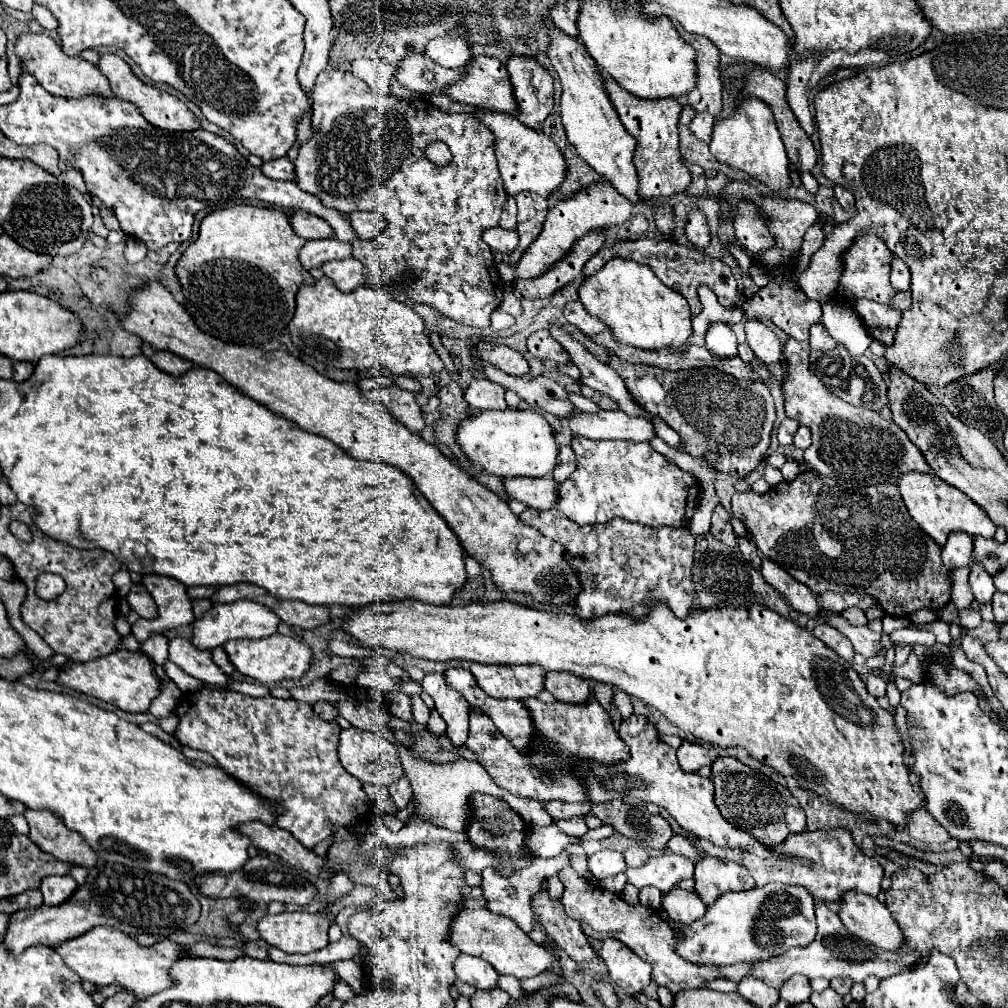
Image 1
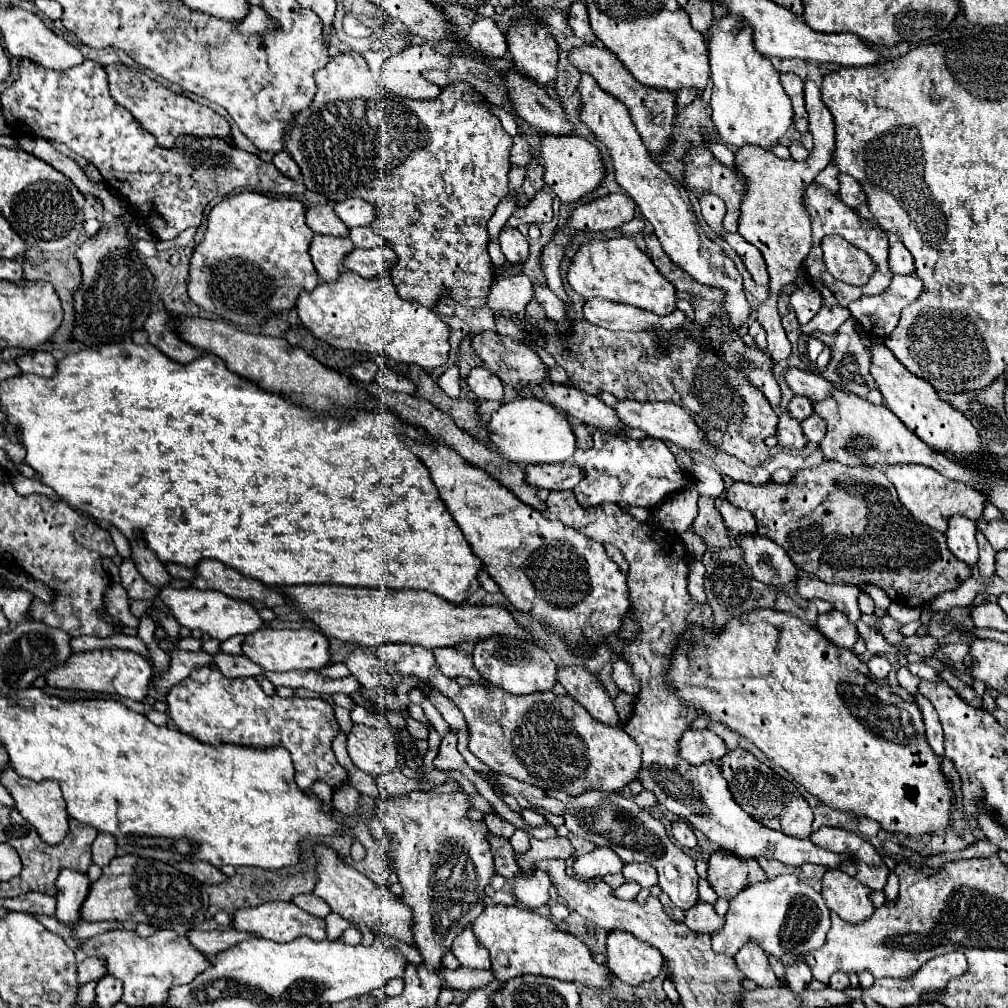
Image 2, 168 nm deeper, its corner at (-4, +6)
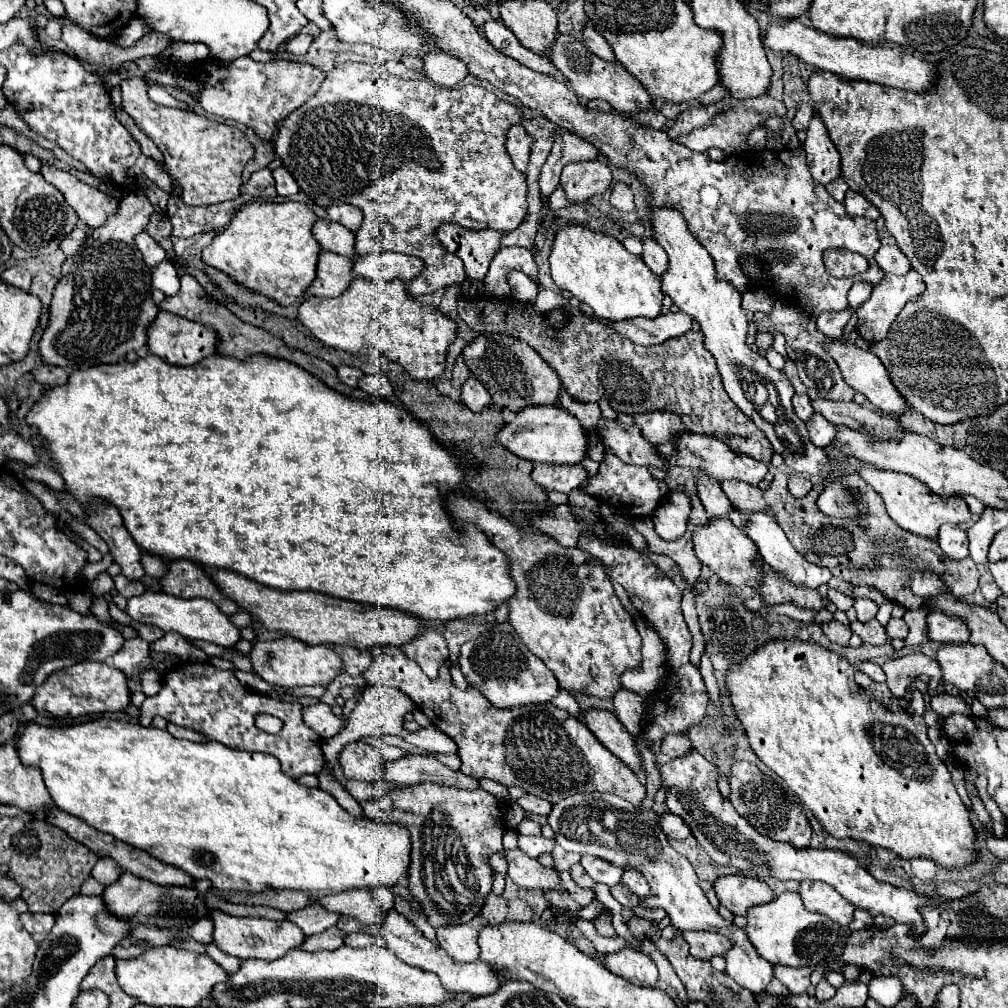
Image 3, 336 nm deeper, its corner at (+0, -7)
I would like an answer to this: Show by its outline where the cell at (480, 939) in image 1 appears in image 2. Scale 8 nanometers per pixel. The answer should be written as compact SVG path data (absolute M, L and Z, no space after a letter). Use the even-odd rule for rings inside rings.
M494 905L486 907L478 915L478 919L472 923L472 929L476 939L480 939L480 943L490 951L492 973L498 981L532 973L580 983L588 989L608 989L612 985L608 965L596 963L586 943L570 933L560 931L550 917L542 917L516 905Z

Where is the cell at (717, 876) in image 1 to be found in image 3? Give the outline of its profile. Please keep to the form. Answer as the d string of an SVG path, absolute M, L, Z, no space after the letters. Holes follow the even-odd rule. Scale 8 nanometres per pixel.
M742 874L720 876L714 882L720 906L728 908L736 916L744 916L746 910L754 904L764 904L774 900L770 886L758 878L746 878Z

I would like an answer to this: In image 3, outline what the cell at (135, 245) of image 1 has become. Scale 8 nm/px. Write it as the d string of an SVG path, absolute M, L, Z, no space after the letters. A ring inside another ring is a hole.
M162 260L152 270L152 284L158 290L162 290L166 296L176 296L176 292L180 290L180 280L178 280L176 268L168 260Z

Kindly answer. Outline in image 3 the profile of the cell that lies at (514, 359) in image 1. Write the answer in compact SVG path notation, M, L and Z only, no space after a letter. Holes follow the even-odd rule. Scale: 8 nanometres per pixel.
M482 334L466 344L462 356L472 376L486 386L492 396L492 404L498 408L510 408L512 412L518 412L524 406L551 405L558 400L562 384L558 374L526 342L518 338Z

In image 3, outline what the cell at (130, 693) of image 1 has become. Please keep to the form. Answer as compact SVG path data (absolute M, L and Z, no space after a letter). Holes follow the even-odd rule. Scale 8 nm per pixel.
M80 662L72 668L64 668L48 676L48 680L36 690L32 704L40 714L48 712L52 716L72 716L72 718L100 712L124 712L130 706L128 678L122 670L114 668L112 664Z

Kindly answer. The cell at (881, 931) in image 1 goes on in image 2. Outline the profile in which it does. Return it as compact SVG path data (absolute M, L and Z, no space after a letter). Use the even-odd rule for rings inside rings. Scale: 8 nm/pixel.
M826 871L820 879L822 897L830 911L840 915L848 923L862 923L874 913L874 907L868 899L870 889L858 883L854 877L844 871Z

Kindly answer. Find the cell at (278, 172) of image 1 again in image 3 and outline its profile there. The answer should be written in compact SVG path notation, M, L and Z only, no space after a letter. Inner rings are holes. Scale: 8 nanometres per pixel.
M284 166L276 168L276 170L272 172L272 176L274 176L276 190L278 190L280 196L292 196L292 194L298 192L298 184L294 182L294 178L290 176L290 172L288 172Z

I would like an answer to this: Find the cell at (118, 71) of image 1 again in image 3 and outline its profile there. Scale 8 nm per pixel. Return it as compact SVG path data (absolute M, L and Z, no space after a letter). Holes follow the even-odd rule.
M126 78L120 82L122 106L136 120L140 130L152 138L152 142L164 154L168 174L180 188L180 198L188 206L218 204L234 200L240 194L240 176L246 162L254 156L252 144L246 142L244 134L226 124L208 120L194 112L168 108L148 98L148 84L140 78Z

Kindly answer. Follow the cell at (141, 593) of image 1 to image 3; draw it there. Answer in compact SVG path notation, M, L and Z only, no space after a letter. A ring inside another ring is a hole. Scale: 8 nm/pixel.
M118 574L114 578L114 588L118 590L118 594L122 594L126 600L132 598L132 596L142 596L146 592L144 584L142 582L136 582L136 580L128 580L124 574Z

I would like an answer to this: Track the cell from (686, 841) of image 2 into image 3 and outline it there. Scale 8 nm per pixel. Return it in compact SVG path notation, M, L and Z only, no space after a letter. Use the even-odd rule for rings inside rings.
M666 812L666 814L662 816L660 824L662 824L662 830L664 830L670 838L674 838L674 840L684 840L684 838L690 836L690 828L684 824L684 820L682 820L680 816L670 814L670 812Z

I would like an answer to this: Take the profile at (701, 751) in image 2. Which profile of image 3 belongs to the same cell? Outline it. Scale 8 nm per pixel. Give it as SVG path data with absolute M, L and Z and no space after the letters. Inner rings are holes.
M670 734L662 740L662 746L660 746L662 754L670 756L670 758L684 758L686 754L694 752L694 746L690 742L688 736L684 734Z

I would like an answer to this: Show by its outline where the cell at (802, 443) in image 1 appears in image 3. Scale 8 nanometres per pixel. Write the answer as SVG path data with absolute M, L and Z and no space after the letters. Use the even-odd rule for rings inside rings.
M812 414L812 418L806 422L806 428L808 428L812 444L816 444L820 448L826 448L832 442L834 432L836 432L834 424L824 420L824 416L820 416L820 414Z

